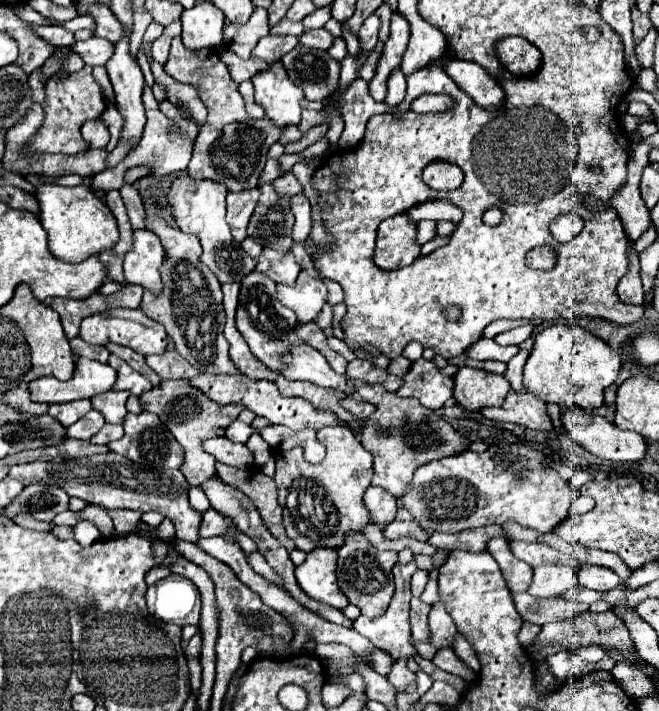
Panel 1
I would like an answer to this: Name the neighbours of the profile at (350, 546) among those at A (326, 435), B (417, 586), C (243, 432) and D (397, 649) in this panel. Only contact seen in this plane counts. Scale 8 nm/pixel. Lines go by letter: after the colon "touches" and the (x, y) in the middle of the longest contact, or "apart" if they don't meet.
A: touches (345, 536)
B: apart
C: apart
D: touches (390, 599)

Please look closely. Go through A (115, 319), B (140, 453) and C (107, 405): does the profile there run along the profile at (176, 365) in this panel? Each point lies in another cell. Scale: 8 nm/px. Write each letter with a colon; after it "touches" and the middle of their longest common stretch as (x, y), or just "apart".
A: touches (157, 354)
B: apart
C: apart

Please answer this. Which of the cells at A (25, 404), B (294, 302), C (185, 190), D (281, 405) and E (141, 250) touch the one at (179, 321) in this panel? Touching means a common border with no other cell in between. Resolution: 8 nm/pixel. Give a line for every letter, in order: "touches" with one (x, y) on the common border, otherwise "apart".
A: apart
B: apart
C: touches (201, 251)
D: touches (219, 373)
E: touches (161, 264)

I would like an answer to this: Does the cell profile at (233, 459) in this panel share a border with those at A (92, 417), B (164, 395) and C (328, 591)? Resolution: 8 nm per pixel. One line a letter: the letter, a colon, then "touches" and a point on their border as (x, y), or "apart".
A: apart
B: touches (208, 452)
C: apart

